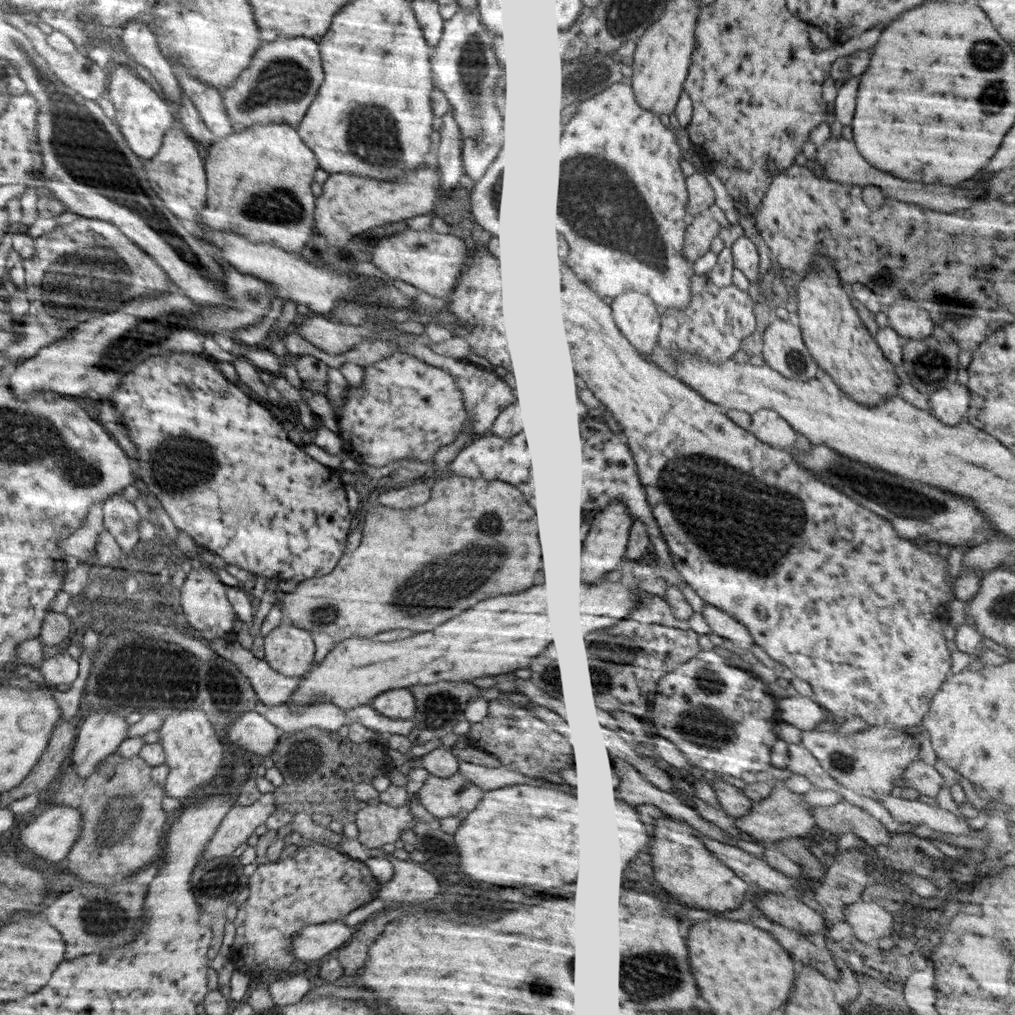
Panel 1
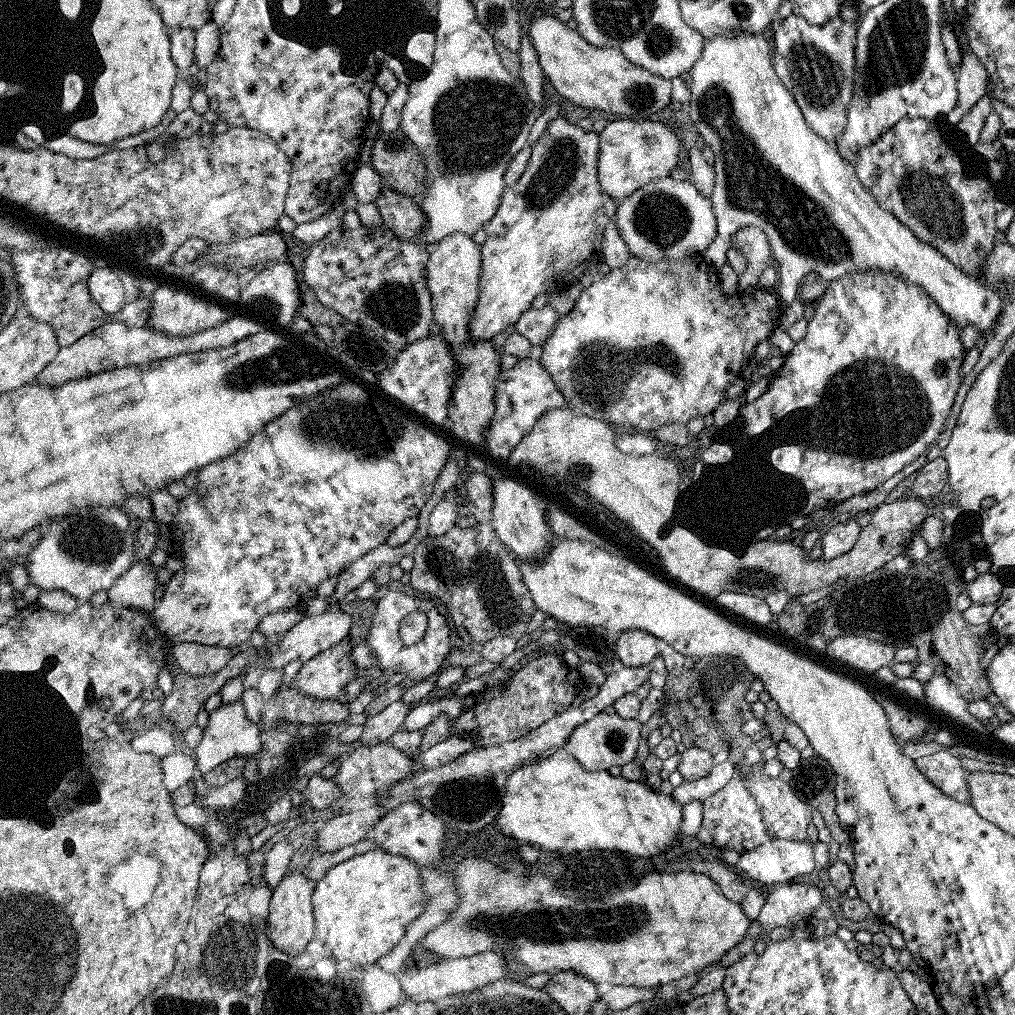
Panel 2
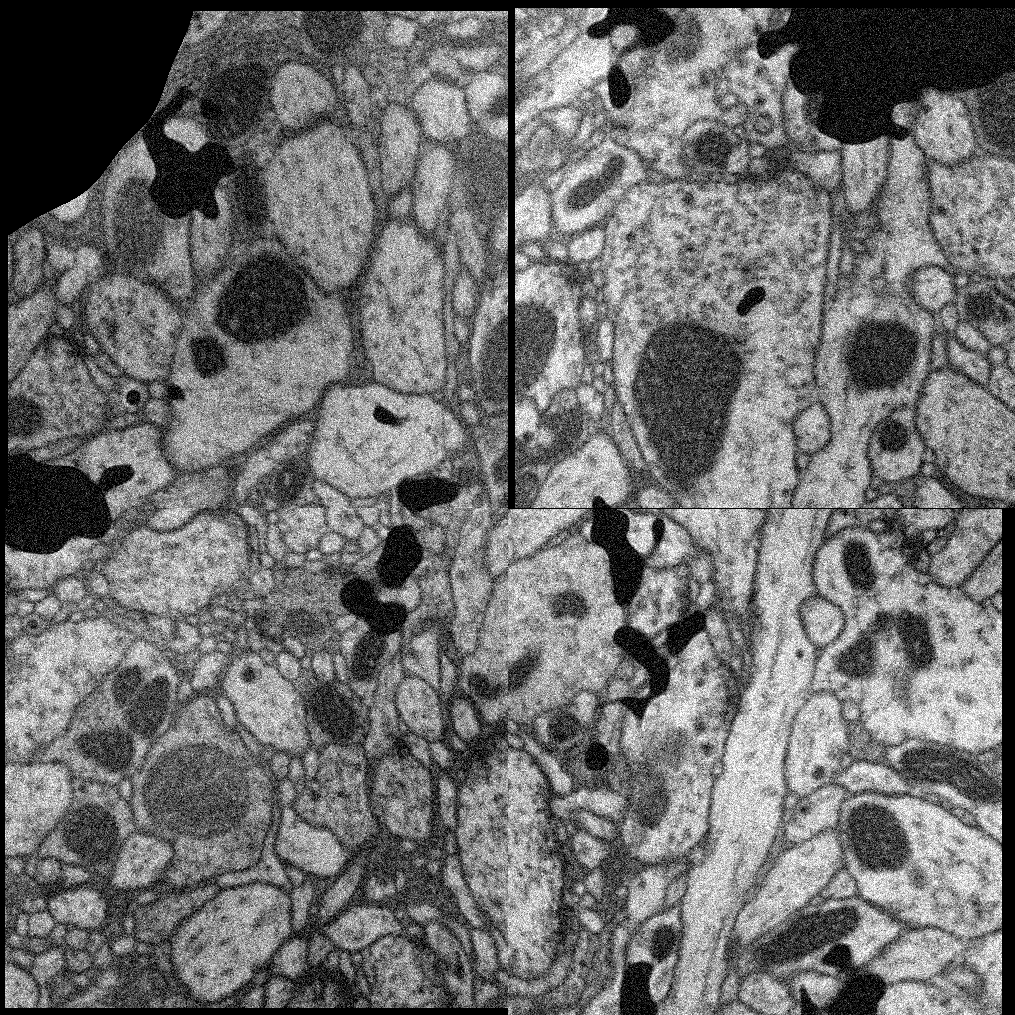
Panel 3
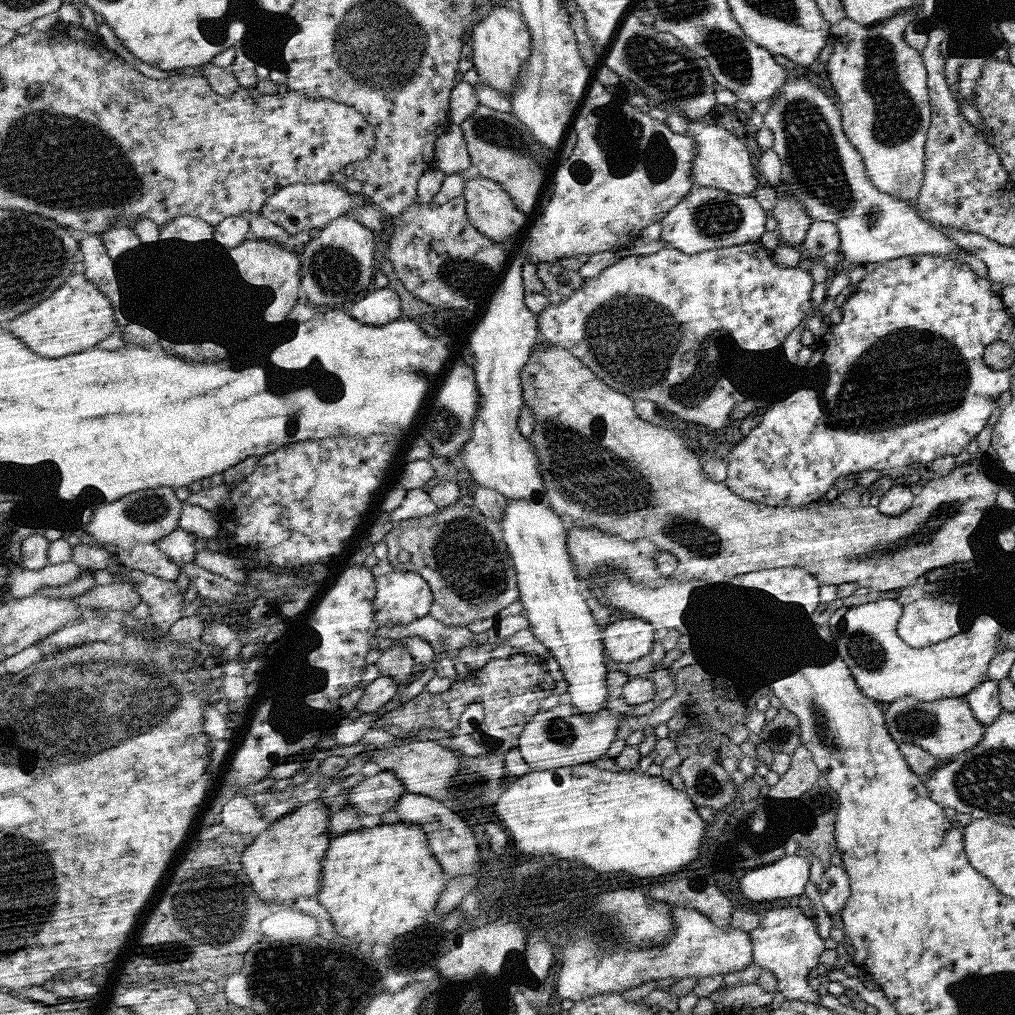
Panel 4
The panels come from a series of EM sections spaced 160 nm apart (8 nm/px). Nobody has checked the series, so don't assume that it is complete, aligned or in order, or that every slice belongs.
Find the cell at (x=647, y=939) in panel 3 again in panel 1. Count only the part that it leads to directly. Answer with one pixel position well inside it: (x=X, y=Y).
(x=90, y=171)

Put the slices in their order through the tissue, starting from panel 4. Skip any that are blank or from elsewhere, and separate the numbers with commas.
4, 2, 1, 3

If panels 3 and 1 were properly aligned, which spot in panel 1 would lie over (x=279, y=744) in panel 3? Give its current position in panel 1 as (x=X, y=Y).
(x=190, y=757)

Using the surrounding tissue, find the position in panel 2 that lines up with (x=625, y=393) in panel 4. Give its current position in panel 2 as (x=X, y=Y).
(x=609, y=429)

